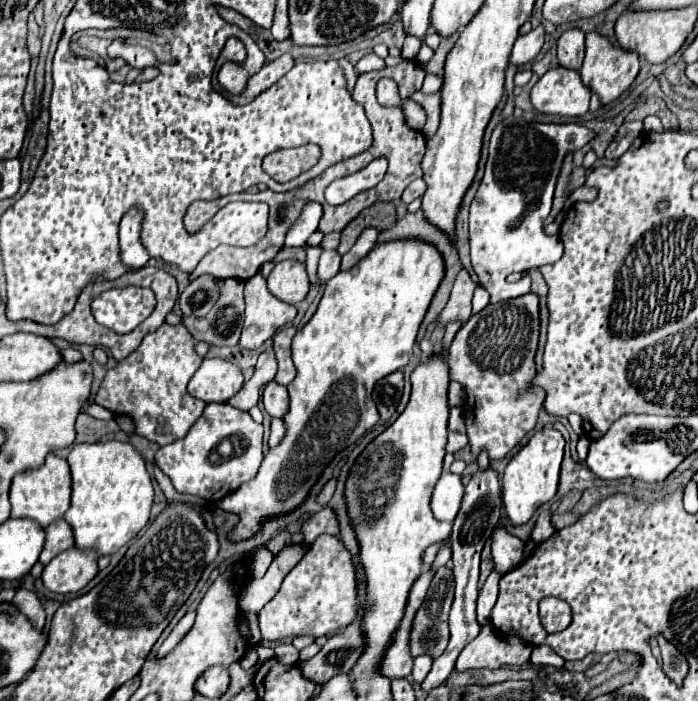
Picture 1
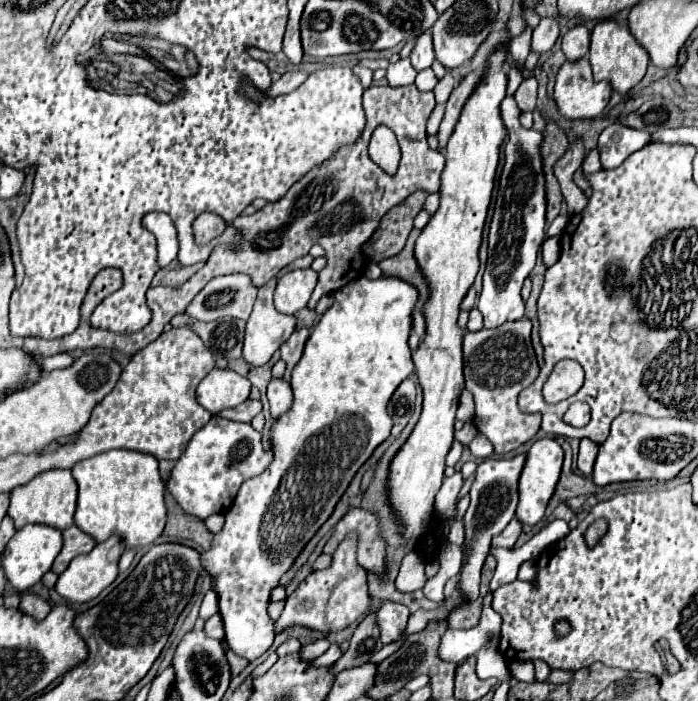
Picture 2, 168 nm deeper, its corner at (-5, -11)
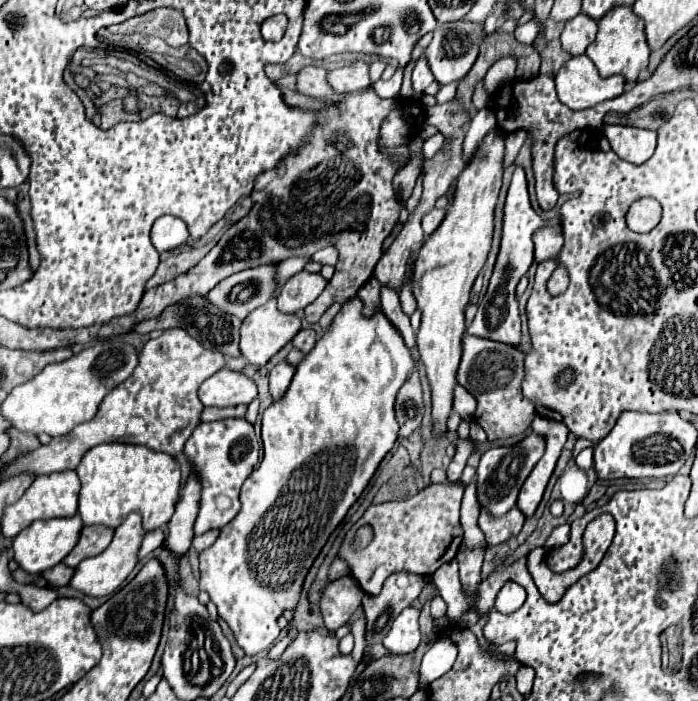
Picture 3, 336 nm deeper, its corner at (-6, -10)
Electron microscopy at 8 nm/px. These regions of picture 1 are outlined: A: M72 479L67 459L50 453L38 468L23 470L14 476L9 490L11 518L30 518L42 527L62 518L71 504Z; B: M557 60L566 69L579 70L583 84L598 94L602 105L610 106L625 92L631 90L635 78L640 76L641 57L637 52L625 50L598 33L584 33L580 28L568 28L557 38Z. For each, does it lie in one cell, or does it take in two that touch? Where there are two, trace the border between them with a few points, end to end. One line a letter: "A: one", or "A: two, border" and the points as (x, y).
A: one
B: two, border (585, 33), (584, 54), (579, 69)

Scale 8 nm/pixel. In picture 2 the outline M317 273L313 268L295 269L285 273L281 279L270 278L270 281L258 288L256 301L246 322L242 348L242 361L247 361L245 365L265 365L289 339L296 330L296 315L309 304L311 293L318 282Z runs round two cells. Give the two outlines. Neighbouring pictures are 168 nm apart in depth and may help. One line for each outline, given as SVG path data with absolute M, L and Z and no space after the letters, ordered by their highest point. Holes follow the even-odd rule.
M313 268L289 271L277 280L274 304L279 313L298 315L311 299L318 282L318 272Z
M270 278L270 281L258 288L256 301L251 315L246 322L244 343L242 348L242 361L245 365L263 366L269 362L275 351L278 351L283 343L289 339L296 330L296 315L279 313L274 304L274 291L277 280Z

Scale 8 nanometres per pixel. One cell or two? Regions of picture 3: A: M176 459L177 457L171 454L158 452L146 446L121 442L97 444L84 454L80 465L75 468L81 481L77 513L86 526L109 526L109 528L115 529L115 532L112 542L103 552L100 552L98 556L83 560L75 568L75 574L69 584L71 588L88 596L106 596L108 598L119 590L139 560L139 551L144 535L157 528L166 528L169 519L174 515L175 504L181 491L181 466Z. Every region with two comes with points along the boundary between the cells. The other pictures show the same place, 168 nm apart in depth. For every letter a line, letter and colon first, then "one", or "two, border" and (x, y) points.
A: two, border (115, 529), (132, 511), (136, 511), (141, 516), (142, 527), (146, 533)

